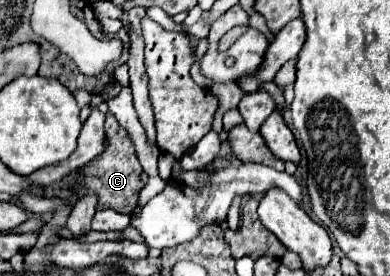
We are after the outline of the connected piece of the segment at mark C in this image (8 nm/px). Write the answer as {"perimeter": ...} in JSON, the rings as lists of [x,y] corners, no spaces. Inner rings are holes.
{"perimeter":[[[110,112],[106,114],[106,150],[98,158],[94,158],[86,166],[82,166],[78,170],[78,174],[82,174],[86,194],[98,194],[98,202],[104,202],[104,208],[112,208],[122,214],[132,214],[136,210],[138,192],[144,186],[140,182],[142,166],[136,158],[136,152],[134,152],[130,138],[118,126],[116,118]]]}

